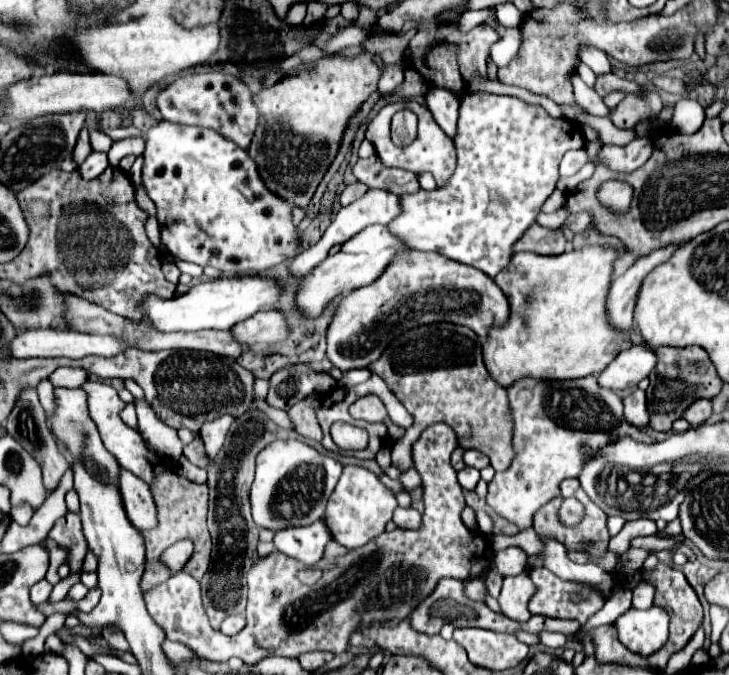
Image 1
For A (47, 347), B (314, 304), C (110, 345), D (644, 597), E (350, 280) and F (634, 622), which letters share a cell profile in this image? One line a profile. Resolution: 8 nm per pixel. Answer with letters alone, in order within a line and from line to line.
A C
B E
D
F

